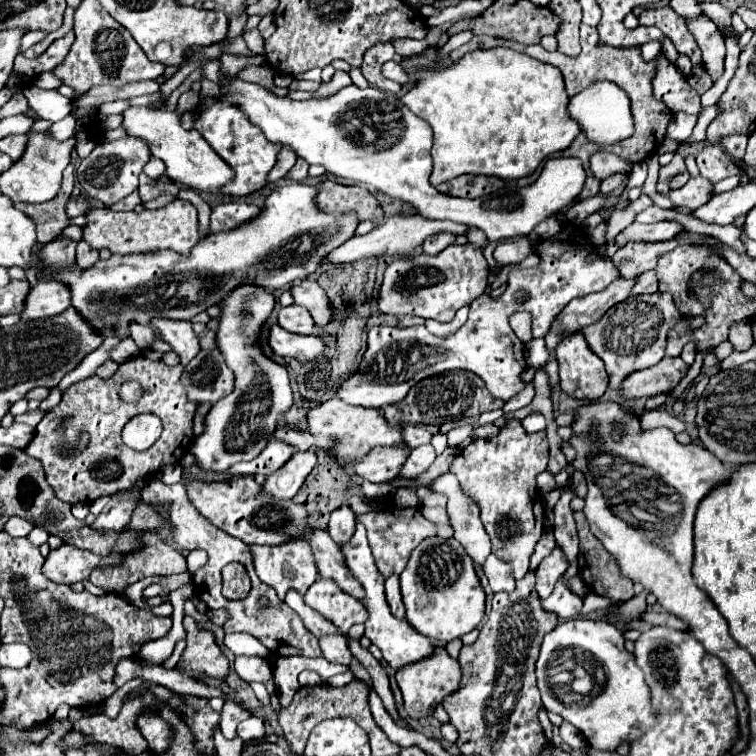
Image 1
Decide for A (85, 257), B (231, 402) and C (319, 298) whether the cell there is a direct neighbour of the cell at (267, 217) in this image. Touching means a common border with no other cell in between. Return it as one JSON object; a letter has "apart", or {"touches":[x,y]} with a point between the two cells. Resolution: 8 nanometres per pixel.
{"A":{"touches":[86,267]},"B":{"touches":[248,284]},"C":{"touches":[297,280]}}

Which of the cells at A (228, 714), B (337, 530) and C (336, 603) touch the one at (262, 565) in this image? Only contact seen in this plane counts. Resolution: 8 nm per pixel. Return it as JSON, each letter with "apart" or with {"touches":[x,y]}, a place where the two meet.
{"A":"apart","B":"apart","C":{"touches":[310,585]}}

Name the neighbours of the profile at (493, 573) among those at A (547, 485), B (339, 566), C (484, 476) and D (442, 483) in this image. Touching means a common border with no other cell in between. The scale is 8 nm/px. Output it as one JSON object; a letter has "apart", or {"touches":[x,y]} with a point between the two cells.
{"A":"apart","B":"apart","C":{"touches":[506,562]},"D":{"touches":[485,558]}}

